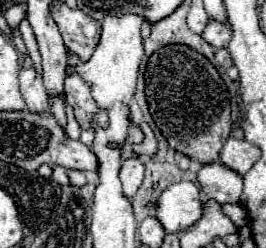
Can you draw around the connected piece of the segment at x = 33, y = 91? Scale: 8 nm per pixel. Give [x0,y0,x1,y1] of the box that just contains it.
[19,67,49,113]

